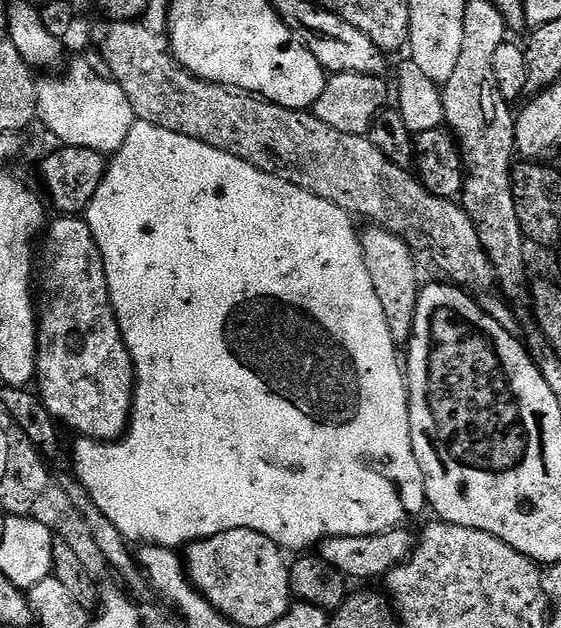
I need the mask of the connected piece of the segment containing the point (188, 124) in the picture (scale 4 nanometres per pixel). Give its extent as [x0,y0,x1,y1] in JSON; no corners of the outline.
[94,20,495,291]

